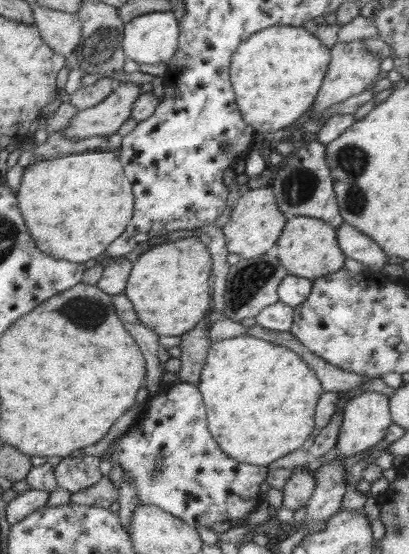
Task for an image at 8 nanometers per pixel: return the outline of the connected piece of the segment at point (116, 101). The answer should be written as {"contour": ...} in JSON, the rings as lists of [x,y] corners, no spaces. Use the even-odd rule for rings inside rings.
{"contour":[[[131,81],[118,83],[103,101],[82,110],[69,120],[64,137],[69,141],[86,137],[109,136],[119,131],[119,127],[131,118],[133,102],[141,94],[141,85]]]}

